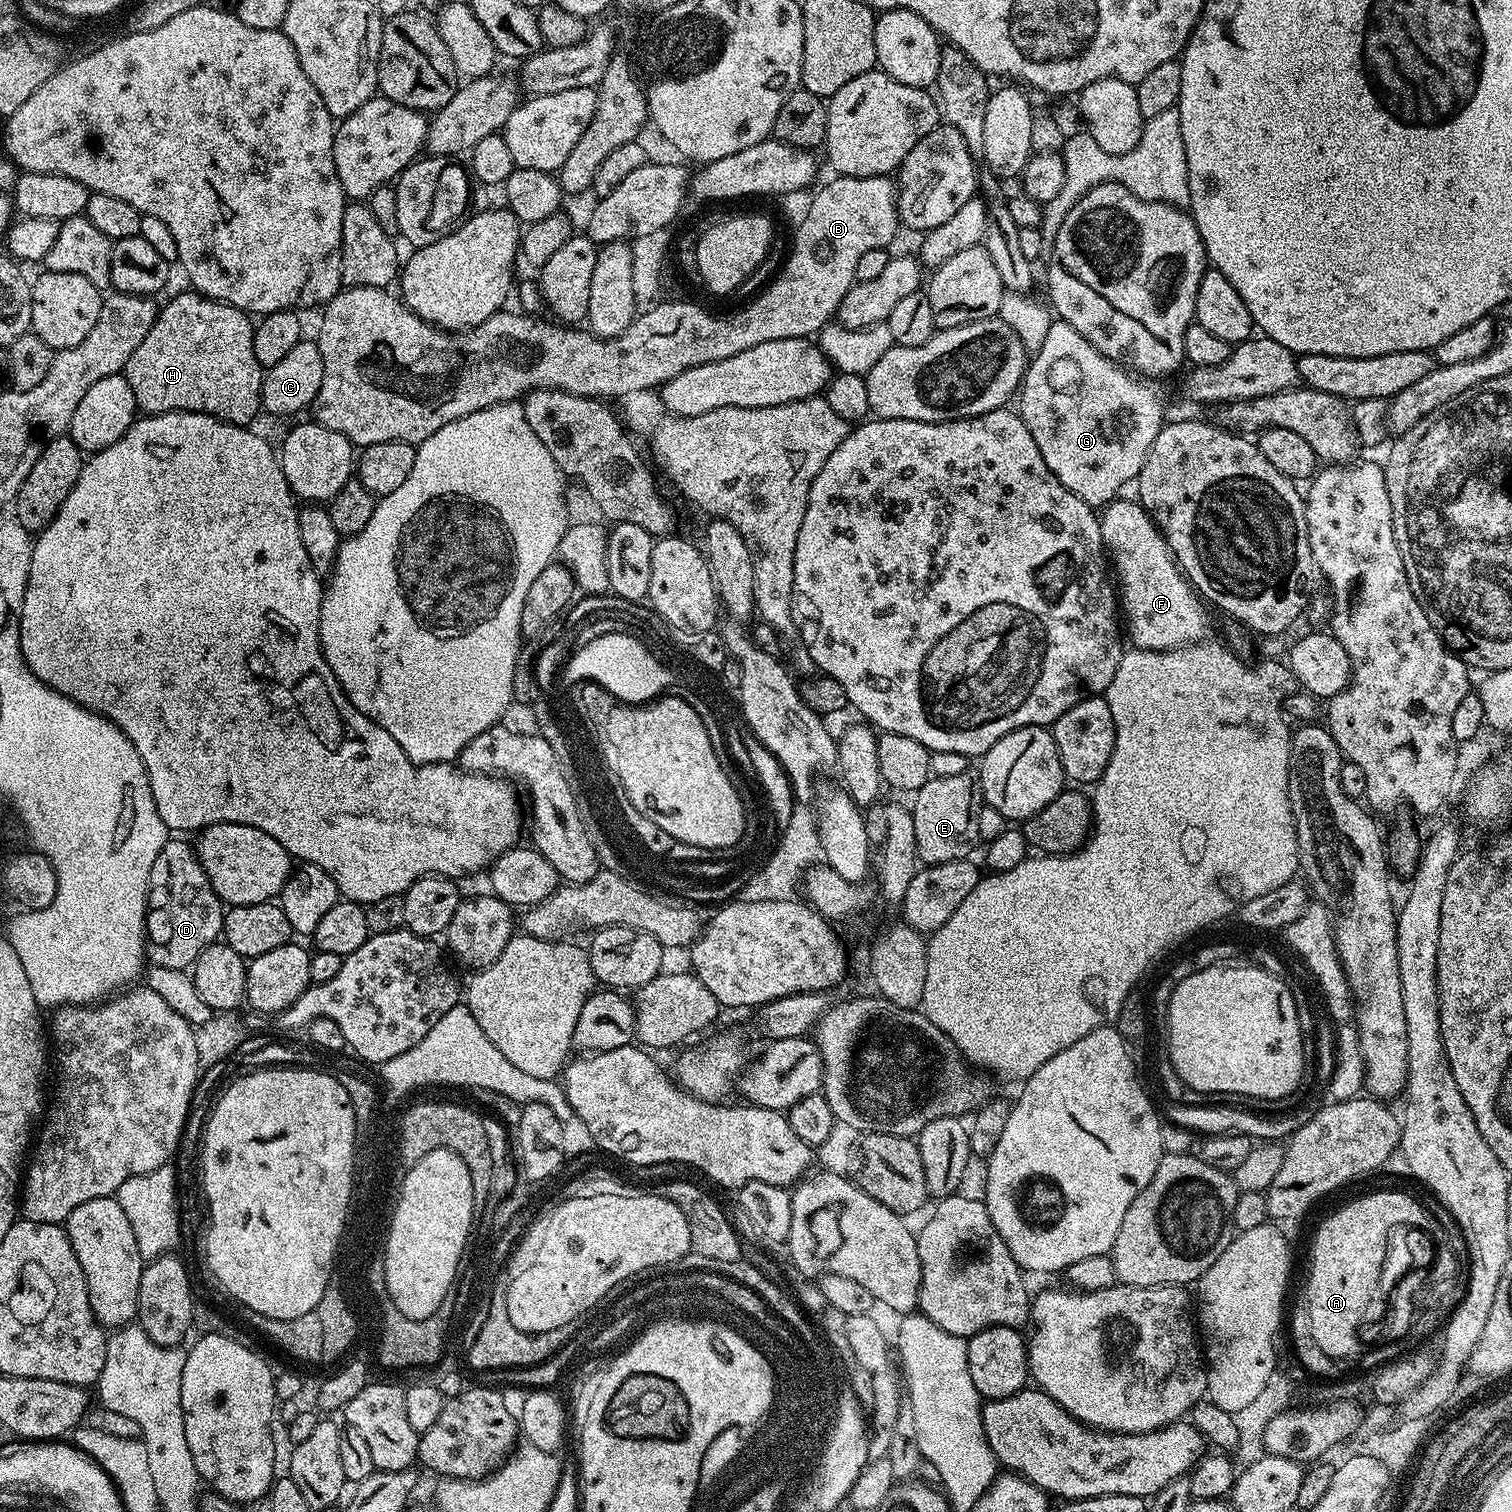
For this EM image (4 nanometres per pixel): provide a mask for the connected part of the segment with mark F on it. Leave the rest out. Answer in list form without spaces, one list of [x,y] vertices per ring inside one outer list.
[[[1117,498],[1112,501],[1111,504],[1107,505],[1099,513],[1100,518],[1100,529],[1102,530],[1102,542],[1104,543],[1107,555],[1110,557],[1111,567],[1114,569],[1114,576],[1120,579],[1120,584],[1118,583],[1118,608],[1122,613],[1123,623],[1126,625],[1126,636],[1128,636],[1132,641],[1130,641],[1131,647],[1133,648],[1149,648],[1155,652],[1169,652],[1171,648],[1177,646],[1183,646],[1186,644],[1198,644],[1205,639],[1204,636],[1208,632],[1208,612],[1209,609],[1206,607],[1205,601],[1201,599],[1195,588],[1188,583],[1188,577],[1180,571],[1176,557],[1173,556],[1172,552],[1168,548],[1167,542],[1165,542],[1164,537],[1160,534],[1160,529],[1157,528],[1156,523],[1152,521],[1151,516],[1145,512],[1144,508],[1135,499],[1124,500],[1125,498]]]

